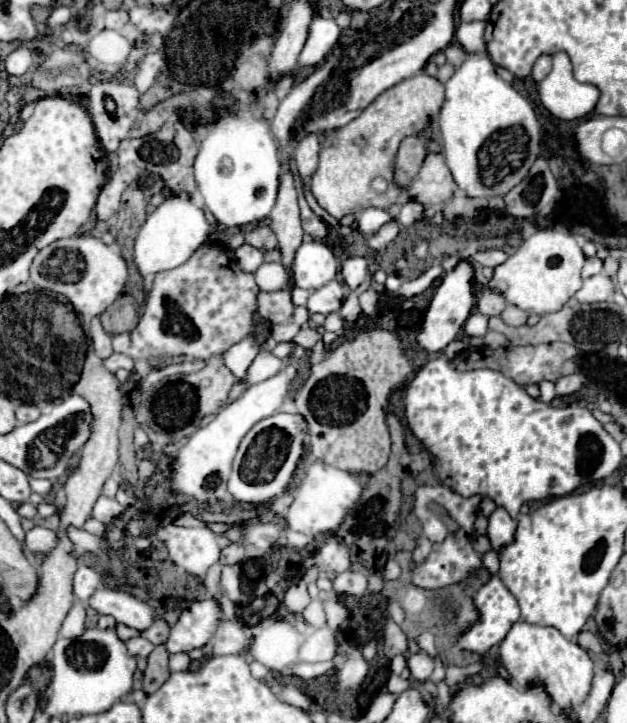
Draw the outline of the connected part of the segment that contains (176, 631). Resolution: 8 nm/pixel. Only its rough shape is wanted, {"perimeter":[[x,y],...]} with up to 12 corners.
{"perimeter":[[218,599],[194,601],[170,631],[168,651],[204,647],[222,619]]}

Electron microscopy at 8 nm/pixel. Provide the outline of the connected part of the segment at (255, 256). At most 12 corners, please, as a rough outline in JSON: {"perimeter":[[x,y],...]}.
{"perimeter":[[250,243],[234,251],[238,267],[254,273],[264,263],[264,251]]}

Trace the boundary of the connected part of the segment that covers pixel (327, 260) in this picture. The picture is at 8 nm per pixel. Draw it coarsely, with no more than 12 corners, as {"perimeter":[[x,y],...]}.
{"perimeter":[[324,243],[300,245],[294,285],[316,291],[336,279],[338,261]]}

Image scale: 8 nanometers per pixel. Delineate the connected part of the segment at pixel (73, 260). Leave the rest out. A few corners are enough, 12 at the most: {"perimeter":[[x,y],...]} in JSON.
{"perimeter":[[72,235],[30,265],[36,287],[98,317],[128,269],[116,245]]}

